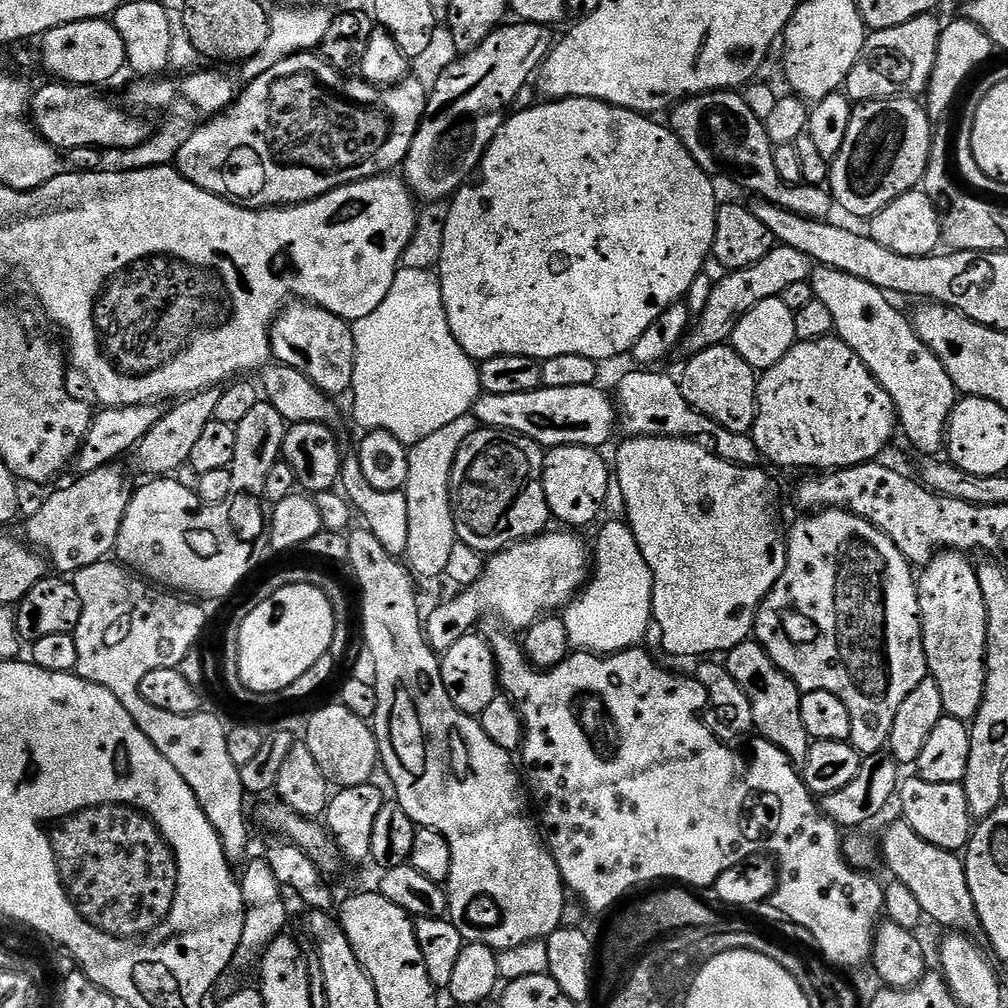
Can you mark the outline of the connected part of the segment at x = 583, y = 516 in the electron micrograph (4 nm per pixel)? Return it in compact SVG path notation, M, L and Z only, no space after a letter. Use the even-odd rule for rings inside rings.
M571 444L561 448L549 448L544 454L544 493L548 503L549 513L561 520L561 525L576 526L572 524L597 523L596 515L604 508L604 499L608 496L610 488L610 464L600 457L601 453L594 448L583 448L580 444Z

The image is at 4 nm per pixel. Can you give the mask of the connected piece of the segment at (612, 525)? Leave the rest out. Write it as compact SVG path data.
M623 519L608 520L602 524L599 525L600 533L596 536L596 548L594 544L594 567L591 569L590 579L562 612L572 648L593 654L624 652L628 648L643 645L648 627L652 628L654 624L651 568L646 564L646 558L642 558L638 538L634 538L632 527Z

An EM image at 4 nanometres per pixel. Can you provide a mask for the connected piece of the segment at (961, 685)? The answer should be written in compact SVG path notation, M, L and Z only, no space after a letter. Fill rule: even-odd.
M941 550L933 556L930 563L923 565L922 571L919 573L918 583L916 585L916 593L920 599L920 632L924 636L924 649L926 650L926 658L928 659L928 674L931 680L938 682L938 686L942 690L942 706L944 707L945 716L953 716L965 722L971 720L978 714L978 706L982 706L982 694L984 693L984 683L986 682L986 670L988 665L986 657L988 654L988 623L986 622L986 602L982 598L982 586L978 586L978 574L974 567L973 561L967 555L951 550Z

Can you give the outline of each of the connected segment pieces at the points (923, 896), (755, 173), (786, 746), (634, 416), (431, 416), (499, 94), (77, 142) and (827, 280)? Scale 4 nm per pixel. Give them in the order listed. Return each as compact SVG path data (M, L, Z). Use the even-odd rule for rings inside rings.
M896 818L884 832L882 860L888 863L889 870L896 875L893 877L902 886L906 886L914 898L918 898L918 906L922 906L927 919L938 922L944 930L959 930L964 934L981 931L974 898L966 882L964 862L957 853L942 850L926 842L926 838L918 838L918 834L914 834L914 830L903 818Z
M736 90L703 92L700 96L681 99L671 109L672 133L686 146L686 150L709 174L733 172L759 199L769 200L779 208L799 216L824 218L834 208L832 193L827 187L814 184L786 184L774 166L775 154L771 138L766 134L764 121L746 106L743 95Z
M749 638L734 646L726 653L726 667L730 678L742 686L746 698L750 698L752 723L759 735L770 741L790 762L802 766L806 762L806 754L813 741L808 735L806 726L802 726L802 710L800 709L800 687L788 677L766 654L766 650L755 639Z
M636 370L628 372L616 384L614 403L618 413L618 428L629 437L633 436L679 436L686 440L694 440L701 444L710 454L722 458L731 464L756 466L762 457L758 446L747 432L726 430L714 418L706 418L680 393L680 381L675 375L667 376L660 370Z
M401 267L390 286L390 294L382 298L382 306L378 306L374 314L359 317L351 330L356 357L350 397L352 416L361 424L361 429L389 432L406 446L411 446L473 411L482 393L480 370L477 361L471 360L466 350L458 346L450 330L440 278L435 271Z
M508 22L503 26L496 28L490 35L483 40L477 48L473 48L470 52L465 52L456 60L440 77L436 80L436 85L431 85L430 95L428 97L428 105L424 111L424 116L420 119L420 125L418 130L414 134L414 142L410 146L410 150L406 154L404 163L402 165L402 179L409 188L412 189L413 193L421 201L424 200L444 200L447 201L449 197L460 191L462 185L465 183L464 180L468 175L475 173L480 167L481 159L484 155L484 151L488 149L488 144L494 137L499 128L504 125L506 113L513 107L512 103L516 100L516 95L523 90L528 84L528 79L533 79L534 73L539 69L540 65L544 63L544 59L548 56L548 53L552 51L552 45L554 43L554 35L552 36L553 29L551 27L542 24L525 24L523 22Z
M48 82L30 96L30 119L36 125L36 131L58 150L90 146L107 150L116 148L137 148L145 144L152 135L153 125L148 125L140 116L131 116L129 109L115 108L104 96L99 96L95 87L86 84L66 84Z
M816 264L810 272L810 283L812 285L812 294L815 300L822 302L826 310L830 310L832 327L835 335L858 358L862 358L864 365L870 370L873 378L890 394L892 405L896 407L896 418L899 431L904 432L904 436L917 448L924 452L925 457L932 458L937 455L936 452L945 447L946 433L948 430L948 416L954 410L958 393L946 366L935 354L925 346L922 338L918 338L915 328L912 327L911 319L907 315L903 316L894 305L891 304L889 293L884 292L878 286L870 286L870 282L862 282L862 278L854 278L842 270L834 270L825 264Z

